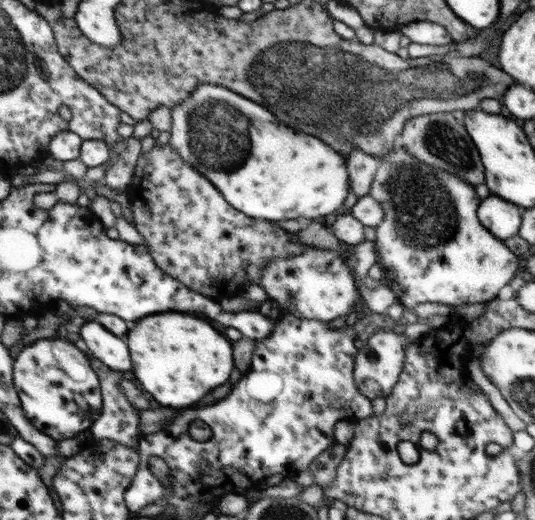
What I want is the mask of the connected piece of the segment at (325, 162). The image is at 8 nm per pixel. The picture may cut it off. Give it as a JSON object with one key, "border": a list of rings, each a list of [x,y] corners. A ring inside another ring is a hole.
{"border":[[[203,83],[172,111],[168,143],[200,171],[242,214],[269,222],[322,219],[342,207],[350,178],[346,157],[330,145],[302,131],[292,131],[268,109],[227,87]]]}

